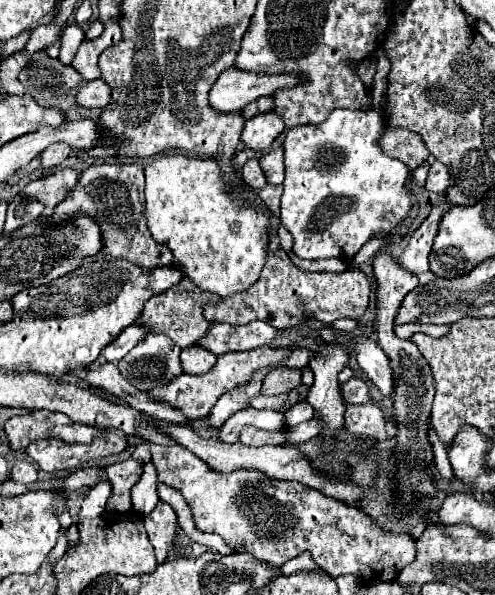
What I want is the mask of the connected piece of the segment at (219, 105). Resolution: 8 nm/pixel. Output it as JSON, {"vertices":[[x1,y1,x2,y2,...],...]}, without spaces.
{"vertices":[[229,67,217,77,217,83,213,83,209,91,209,103,221,113,241,111,247,103,297,83,299,79,293,75,257,75]]}

